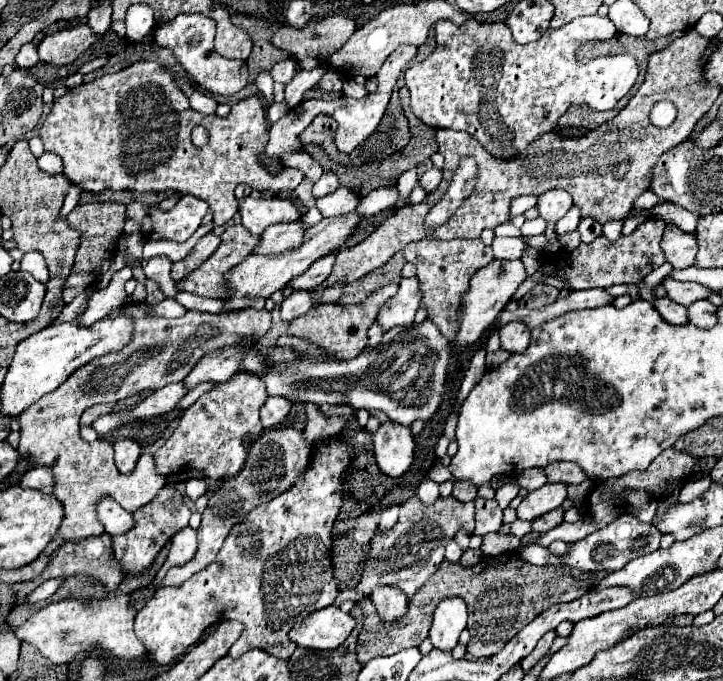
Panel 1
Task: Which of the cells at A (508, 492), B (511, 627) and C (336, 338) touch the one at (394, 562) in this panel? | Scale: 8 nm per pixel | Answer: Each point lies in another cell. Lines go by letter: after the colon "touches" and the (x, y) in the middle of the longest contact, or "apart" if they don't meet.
A: apart
B: touches (426, 581)
C: apart

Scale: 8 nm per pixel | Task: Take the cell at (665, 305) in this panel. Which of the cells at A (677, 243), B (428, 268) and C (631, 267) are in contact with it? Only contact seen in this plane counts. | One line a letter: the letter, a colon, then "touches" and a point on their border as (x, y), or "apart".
A: apart
B: apart
C: apart

